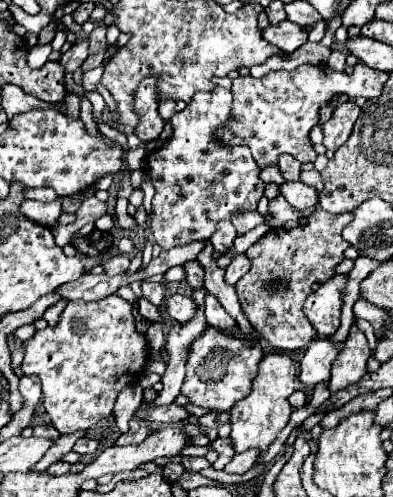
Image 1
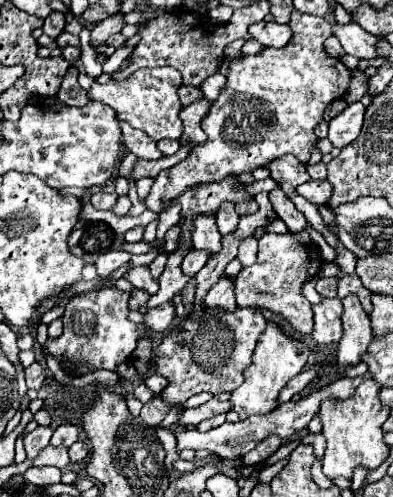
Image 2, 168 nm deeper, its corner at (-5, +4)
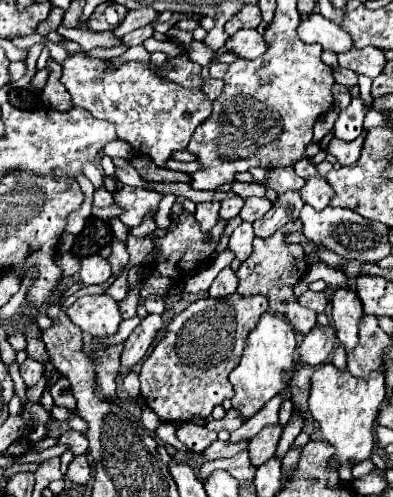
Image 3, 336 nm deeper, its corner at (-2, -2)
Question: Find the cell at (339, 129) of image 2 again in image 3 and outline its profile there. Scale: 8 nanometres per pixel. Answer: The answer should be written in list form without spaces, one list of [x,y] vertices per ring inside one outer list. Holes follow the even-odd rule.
[[[364,130],[362,134],[352,140],[352,142],[346,142],[346,140],[340,140],[340,138],[332,138],[330,144],[328,144],[328,152],[332,156],[336,156],[336,160],[344,166],[344,164],[354,164],[360,156],[360,150],[362,150],[362,142],[364,142]]]

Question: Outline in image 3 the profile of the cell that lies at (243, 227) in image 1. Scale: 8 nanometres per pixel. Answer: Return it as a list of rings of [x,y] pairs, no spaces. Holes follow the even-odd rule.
[[[246,198],[244,200],[244,208],[240,210],[240,218],[244,222],[260,220],[270,208],[272,208],[272,204],[266,198]]]

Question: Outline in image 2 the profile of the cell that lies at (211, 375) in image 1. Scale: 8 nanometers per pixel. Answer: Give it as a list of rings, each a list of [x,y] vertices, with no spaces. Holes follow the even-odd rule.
[[[203,308],[203,314],[201,314],[199,318],[195,318],[195,320],[185,318],[177,328],[173,328],[169,334],[165,334],[165,338],[163,338],[163,342],[159,344],[159,348],[157,348],[157,352],[155,352],[155,358],[153,358],[153,360],[155,360],[155,372],[157,372],[159,376],[167,378],[167,382],[169,382],[167,388],[161,392],[163,402],[167,402],[167,404],[171,404],[171,406],[175,406],[175,404],[185,404],[187,398],[191,398],[191,396],[195,396],[195,394],[201,394],[201,392],[209,392],[209,394],[233,392],[237,386],[241,386],[241,384],[243,384],[243,370],[251,364],[251,354],[253,354],[253,350],[255,350],[255,342],[257,342],[259,334],[265,330],[265,324],[267,324],[267,320],[263,318],[263,314],[261,314],[259,308],[235,308],[233,312],[231,312],[231,310],[223,310],[223,308]]]

